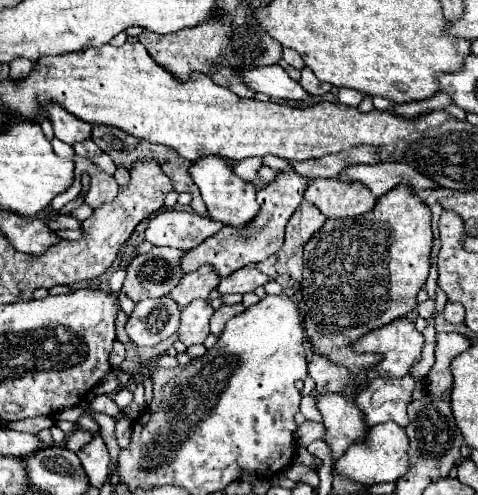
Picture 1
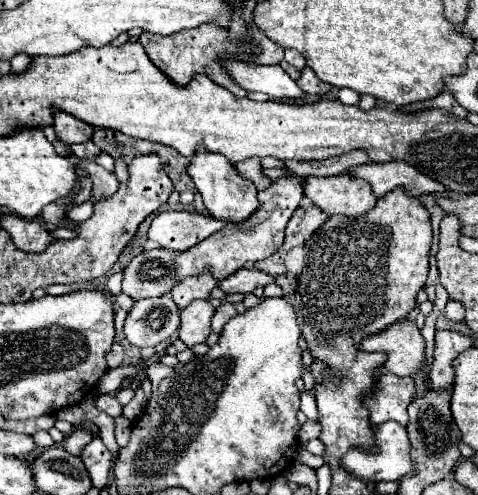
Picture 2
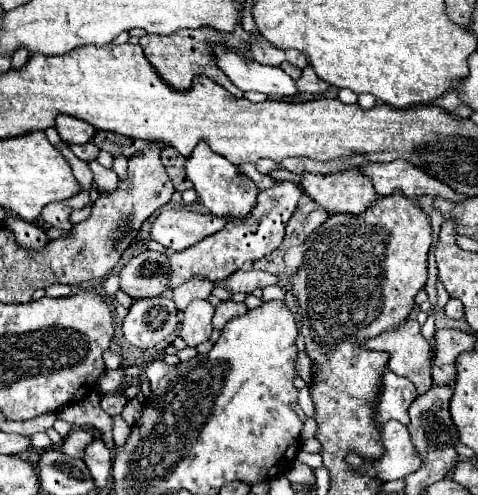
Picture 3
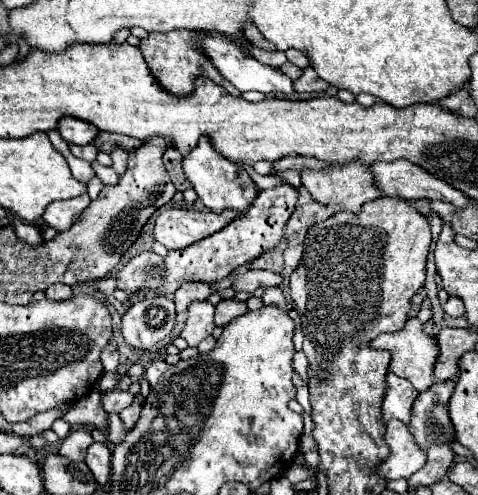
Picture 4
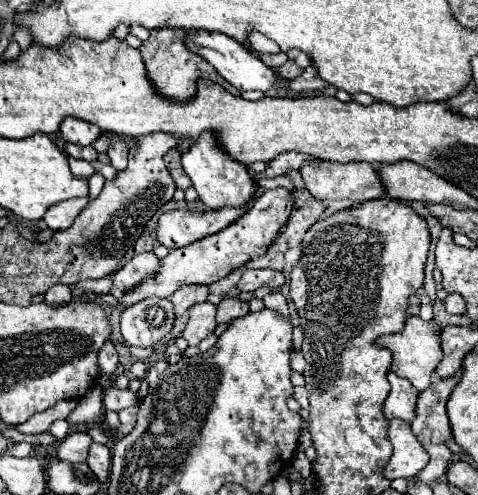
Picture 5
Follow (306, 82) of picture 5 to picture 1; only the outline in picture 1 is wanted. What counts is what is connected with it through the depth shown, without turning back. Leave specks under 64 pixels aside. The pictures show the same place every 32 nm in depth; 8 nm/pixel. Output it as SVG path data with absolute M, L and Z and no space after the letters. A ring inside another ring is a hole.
M304 68L304 70L302 70L300 86L302 86L308 94L312 94L312 96L324 96L326 92L332 90L332 84L324 84L324 82L320 82L320 80L314 76L314 72L312 72L310 68Z

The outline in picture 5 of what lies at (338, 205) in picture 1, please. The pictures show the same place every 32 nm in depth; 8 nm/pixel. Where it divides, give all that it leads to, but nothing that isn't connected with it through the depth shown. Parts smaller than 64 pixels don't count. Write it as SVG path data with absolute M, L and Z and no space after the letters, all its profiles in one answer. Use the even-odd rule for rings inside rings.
M318 160L318 162L320 164L304 164L304 168L300 168L304 186L316 200L326 202L326 204L330 204L334 200L348 200L350 208L356 208L366 200L384 196L384 190L380 188L380 180L378 180L372 164L368 164L368 162L338 164L338 162L322 162L322 160Z

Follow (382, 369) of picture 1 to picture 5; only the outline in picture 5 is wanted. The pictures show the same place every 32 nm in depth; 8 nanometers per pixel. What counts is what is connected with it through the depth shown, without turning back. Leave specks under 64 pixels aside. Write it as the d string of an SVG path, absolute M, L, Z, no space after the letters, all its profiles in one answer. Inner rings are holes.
M410 316L406 320L406 326L404 326L402 332L398 332L398 334L384 334L384 336L380 336L376 340L376 344L380 348L388 348L392 352L392 366L390 366L390 370L396 376L402 376L402 378L410 380L422 392L422 390L426 390L432 384L436 364L442 358L440 338L438 336L440 336L440 332L436 330L436 322L434 320L424 322L418 316Z

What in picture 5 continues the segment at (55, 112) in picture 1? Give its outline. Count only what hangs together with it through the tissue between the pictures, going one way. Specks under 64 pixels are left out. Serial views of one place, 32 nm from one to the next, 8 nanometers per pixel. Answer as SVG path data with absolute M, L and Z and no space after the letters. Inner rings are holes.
M76 118L62 120L62 124L60 124L60 136L62 136L66 142L78 144L78 146L88 146L88 144L92 144L100 134L102 134L100 128L96 128L94 124L76 120Z

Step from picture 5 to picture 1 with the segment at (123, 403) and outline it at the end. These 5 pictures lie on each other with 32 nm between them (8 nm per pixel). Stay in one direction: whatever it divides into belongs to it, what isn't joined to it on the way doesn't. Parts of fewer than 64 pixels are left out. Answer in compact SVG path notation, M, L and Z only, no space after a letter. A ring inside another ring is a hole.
M100 394L96 396L92 402L90 402L90 408L94 412L102 412L102 414L108 414L108 416L116 416L120 412L120 408L116 406L116 402L112 400L112 396L108 394Z

